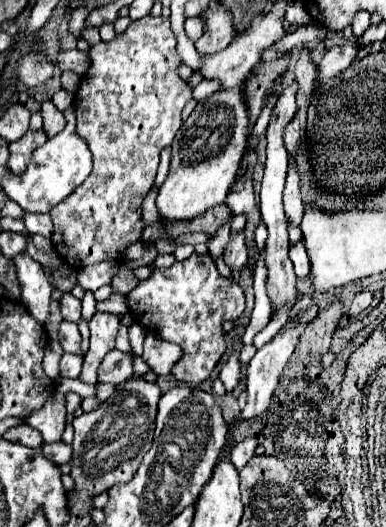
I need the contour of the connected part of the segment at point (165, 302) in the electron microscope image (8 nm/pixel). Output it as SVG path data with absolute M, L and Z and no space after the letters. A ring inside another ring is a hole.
M193 254L171 268L153 268L147 280L141 280L129 294L129 314L137 324L163 340L181 346L183 356L171 374L181 382L203 382L213 372L225 352L221 322L239 318L245 310L243 290L231 280L221 278L209 254Z

